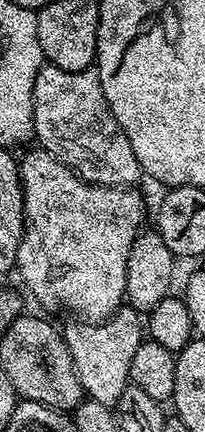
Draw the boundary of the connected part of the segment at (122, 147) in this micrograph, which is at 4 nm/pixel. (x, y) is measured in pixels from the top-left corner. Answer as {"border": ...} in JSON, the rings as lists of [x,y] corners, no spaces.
{"border":[[[45,63],[38,78],[34,78],[34,137],[39,147],[45,148],[58,162],[71,168],[87,184],[105,184],[107,188],[131,188],[142,180],[140,163],[134,158],[134,149],[130,147],[130,138],[118,126],[106,98],[102,94],[102,82],[95,67],[71,72],[58,66]]]}

